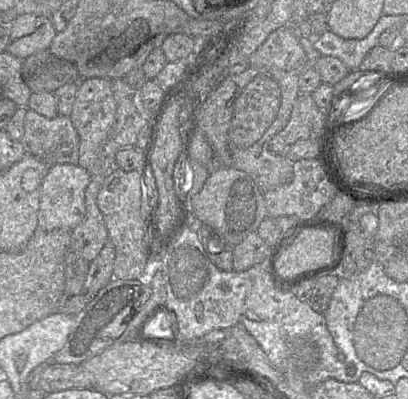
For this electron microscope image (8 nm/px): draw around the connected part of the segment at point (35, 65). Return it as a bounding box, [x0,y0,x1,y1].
[22,49,81,93]

